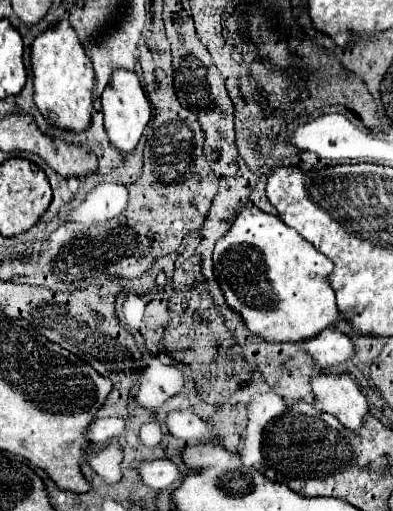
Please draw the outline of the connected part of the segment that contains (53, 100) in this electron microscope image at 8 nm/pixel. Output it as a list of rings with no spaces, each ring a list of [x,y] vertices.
[[[59,19],[53,27],[33,39],[31,69],[35,81],[35,103],[49,123],[73,133],[91,127],[95,71],[81,41],[77,39],[77,33],[69,23],[65,23],[65,19]]]

